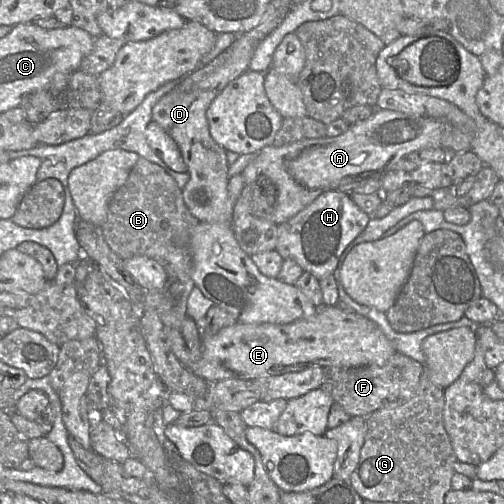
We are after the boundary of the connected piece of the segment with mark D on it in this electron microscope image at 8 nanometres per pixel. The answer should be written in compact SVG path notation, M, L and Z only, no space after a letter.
M243 34L228 47L225 63L201 80L190 91L178 87L166 93L152 109L156 122L176 142L187 165L189 180L182 189L183 200L191 214L200 222L232 223L234 202L228 193L228 167L226 150L210 135L206 111L218 94L249 68L252 54L259 43Z

